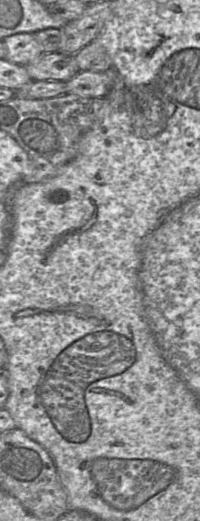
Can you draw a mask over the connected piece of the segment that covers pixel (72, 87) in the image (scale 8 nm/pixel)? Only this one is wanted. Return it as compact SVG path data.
M111 67L104 72L82 71L66 81L66 93L86 98L101 98L108 94L112 84Z

